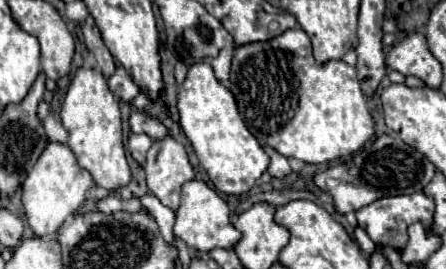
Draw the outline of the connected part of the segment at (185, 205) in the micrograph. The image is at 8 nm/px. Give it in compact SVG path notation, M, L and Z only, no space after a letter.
M189 181L181 189L181 207L175 217L175 237L183 239L187 247L207 253L217 247L221 249L233 249L235 243L241 239L241 233L231 225L229 219L229 207L227 203L211 189L205 181Z

